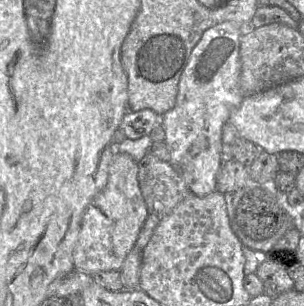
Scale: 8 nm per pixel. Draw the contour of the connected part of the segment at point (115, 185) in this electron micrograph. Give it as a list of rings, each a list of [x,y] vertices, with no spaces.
[[[122,152],[114,154],[106,186],[85,210],[77,244],[74,267],[88,274],[97,271],[120,271],[128,253],[135,247],[138,234],[148,216],[148,208],[138,181],[138,163]]]

